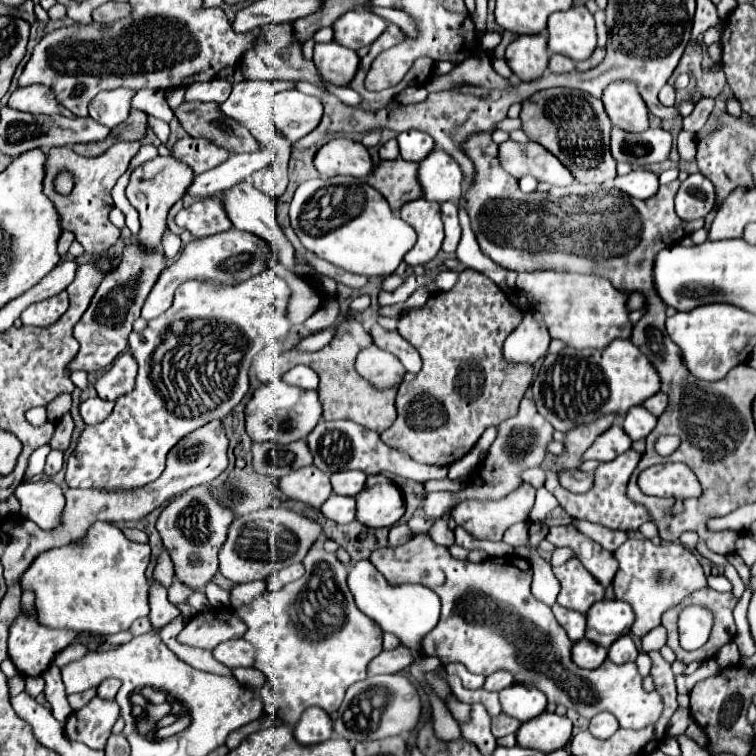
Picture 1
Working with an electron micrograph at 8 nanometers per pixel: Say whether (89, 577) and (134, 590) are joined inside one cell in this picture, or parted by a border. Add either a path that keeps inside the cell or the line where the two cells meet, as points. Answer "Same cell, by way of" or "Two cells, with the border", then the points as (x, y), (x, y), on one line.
Same cell, by way of (104, 586)

